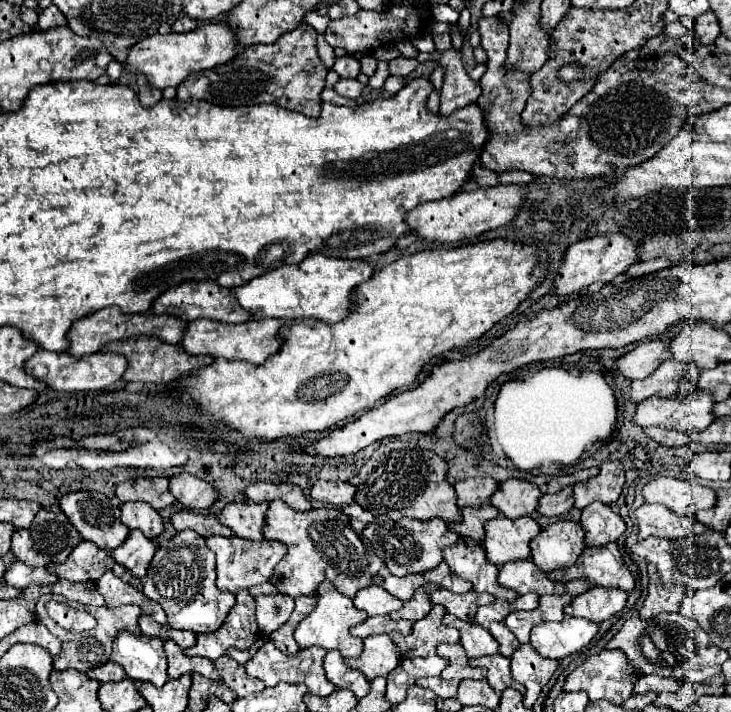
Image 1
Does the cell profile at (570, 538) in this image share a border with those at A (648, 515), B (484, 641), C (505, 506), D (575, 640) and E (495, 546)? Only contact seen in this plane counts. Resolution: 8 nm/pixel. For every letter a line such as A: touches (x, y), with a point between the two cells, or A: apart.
A: apart
B: apart
C: apart
D: apart
E: touches (530, 542)

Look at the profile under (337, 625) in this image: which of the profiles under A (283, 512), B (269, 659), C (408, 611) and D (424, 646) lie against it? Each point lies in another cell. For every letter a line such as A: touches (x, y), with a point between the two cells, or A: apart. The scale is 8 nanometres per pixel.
A: touches (334, 587)
B: touches (314, 646)
C: apart
D: apart

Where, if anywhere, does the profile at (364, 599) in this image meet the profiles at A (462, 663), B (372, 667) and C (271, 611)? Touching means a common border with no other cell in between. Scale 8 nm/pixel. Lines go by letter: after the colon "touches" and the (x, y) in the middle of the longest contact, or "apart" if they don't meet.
A: apart
B: apart
C: apart

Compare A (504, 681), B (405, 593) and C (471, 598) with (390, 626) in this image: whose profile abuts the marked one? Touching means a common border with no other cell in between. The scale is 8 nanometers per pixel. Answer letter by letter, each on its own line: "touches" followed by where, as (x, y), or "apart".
A: apart
B: apart
C: apart

